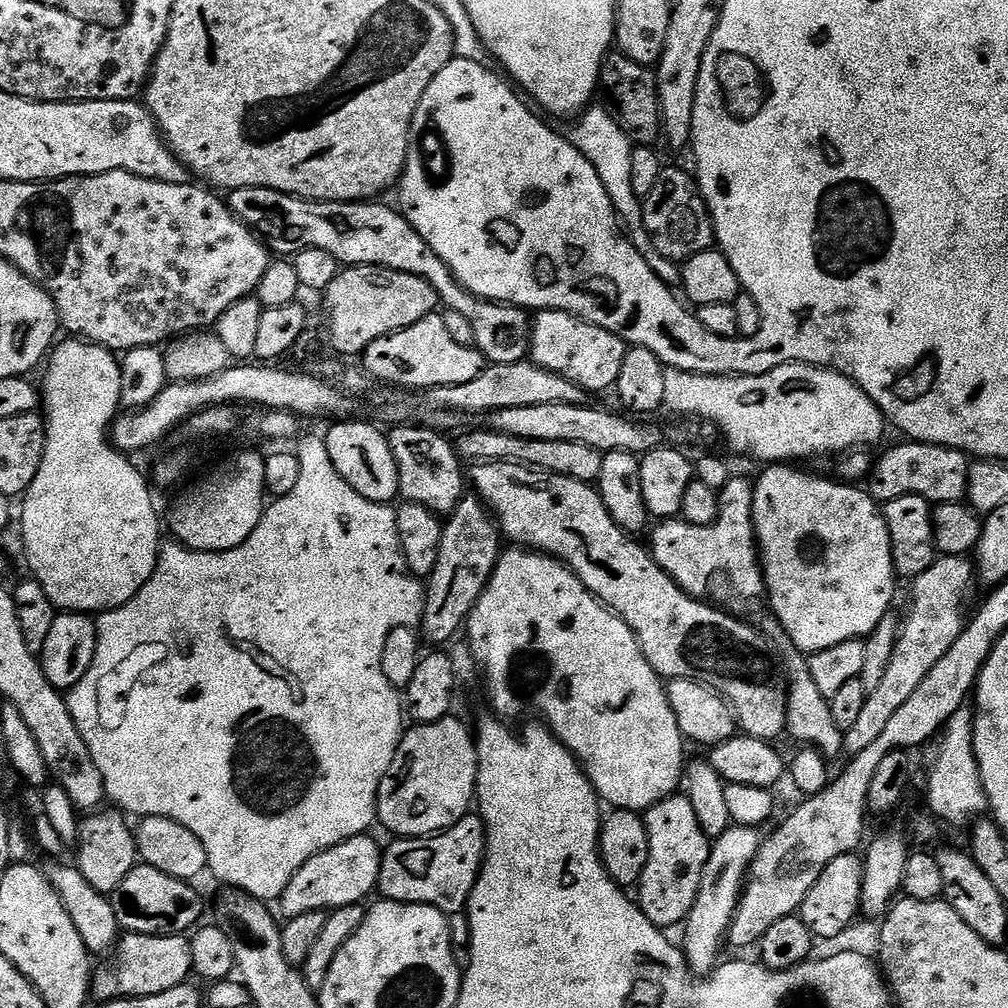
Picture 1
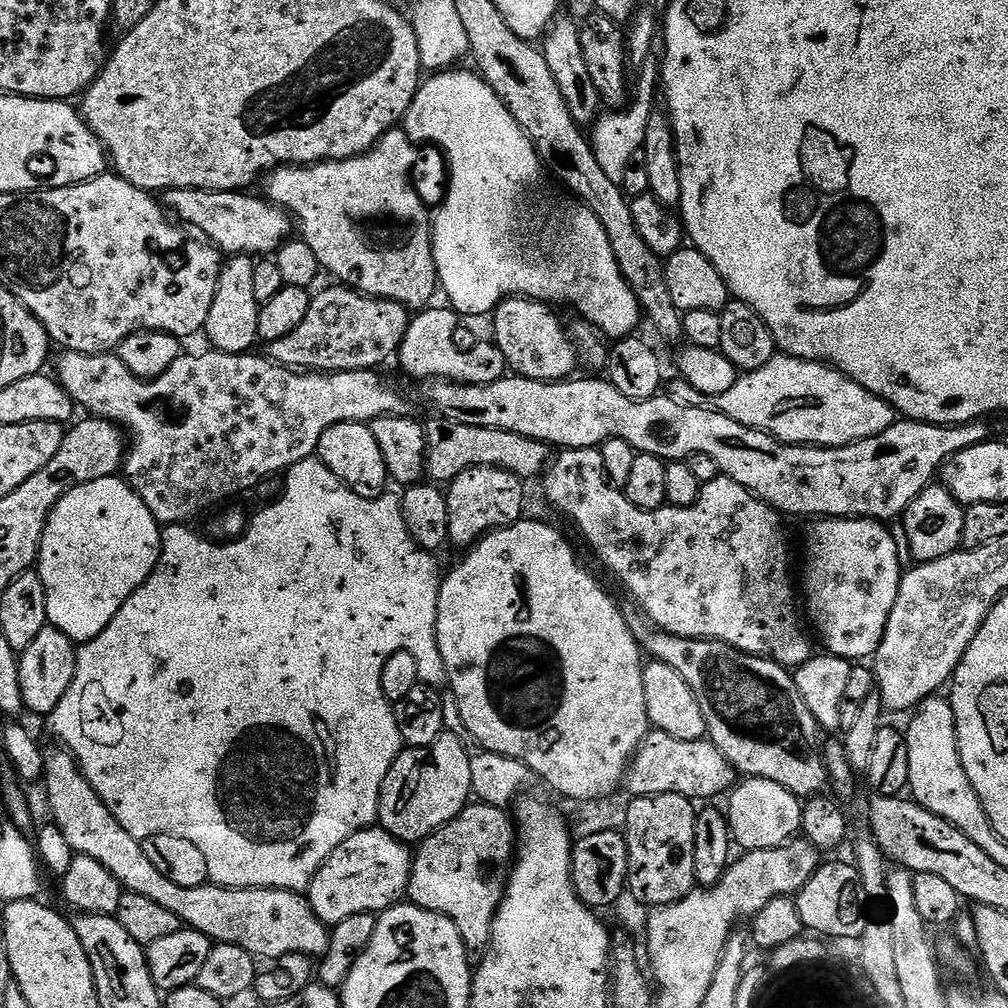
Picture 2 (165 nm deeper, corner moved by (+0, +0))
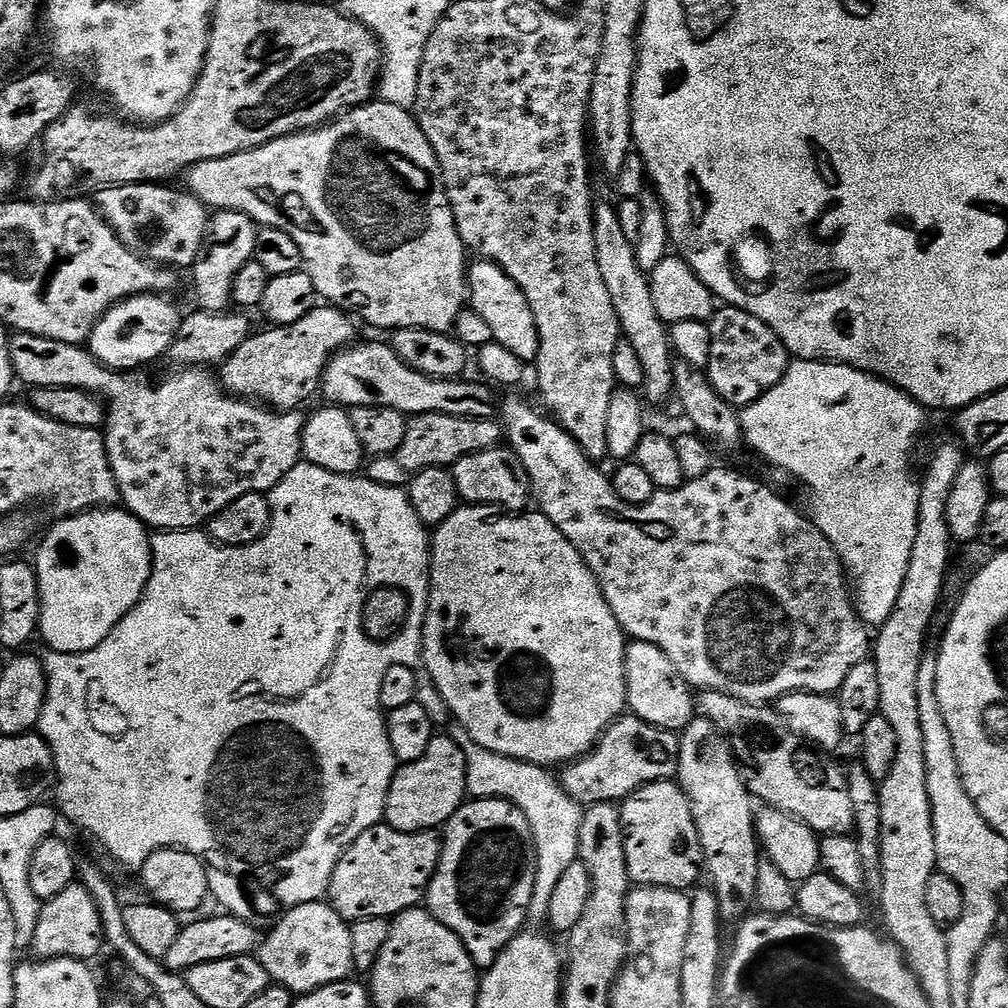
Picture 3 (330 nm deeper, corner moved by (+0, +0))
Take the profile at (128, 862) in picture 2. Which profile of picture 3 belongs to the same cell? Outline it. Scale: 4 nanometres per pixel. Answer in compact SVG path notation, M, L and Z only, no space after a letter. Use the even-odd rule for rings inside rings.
M315 900L294 906L273 924L276 925L268 936L266 932L258 949L258 959L271 983L286 986L293 994L303 994L353 975L354 945L350 943L350 924L333 910L331 903Z

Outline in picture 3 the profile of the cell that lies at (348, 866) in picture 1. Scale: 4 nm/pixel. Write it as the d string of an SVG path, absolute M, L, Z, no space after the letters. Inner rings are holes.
M387 822L376 824L366 834L358 834L354 843L342 854L334 874L330 878L327 899L332 908L343 920L353 921L362 918L395 918L407 908L417 907L427 897L428 887L436 873L440 861L442 840L435 831L403 832L394 830Z

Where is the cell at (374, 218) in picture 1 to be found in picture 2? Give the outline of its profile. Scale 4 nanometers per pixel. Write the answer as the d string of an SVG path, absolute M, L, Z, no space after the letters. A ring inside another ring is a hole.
M173 188L163 193L162 200L173 213L176 211L185 220L183 223L189 229L203 234L221 253L275 254L293 235L294 221L283 208L277 208L267 199L259 200L256 196L248 195L252 194L243 191L207 192L197 188Z

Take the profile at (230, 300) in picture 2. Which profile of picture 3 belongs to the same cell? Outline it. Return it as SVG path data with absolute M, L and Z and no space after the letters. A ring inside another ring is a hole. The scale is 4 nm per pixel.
M217 211L208 221L208 232L196 263L190 269L192 284L196 287L196 300L205 312L226 312L232 304L234 278L246 262L254 259L256 254L256 233L258 225L245 212Z

